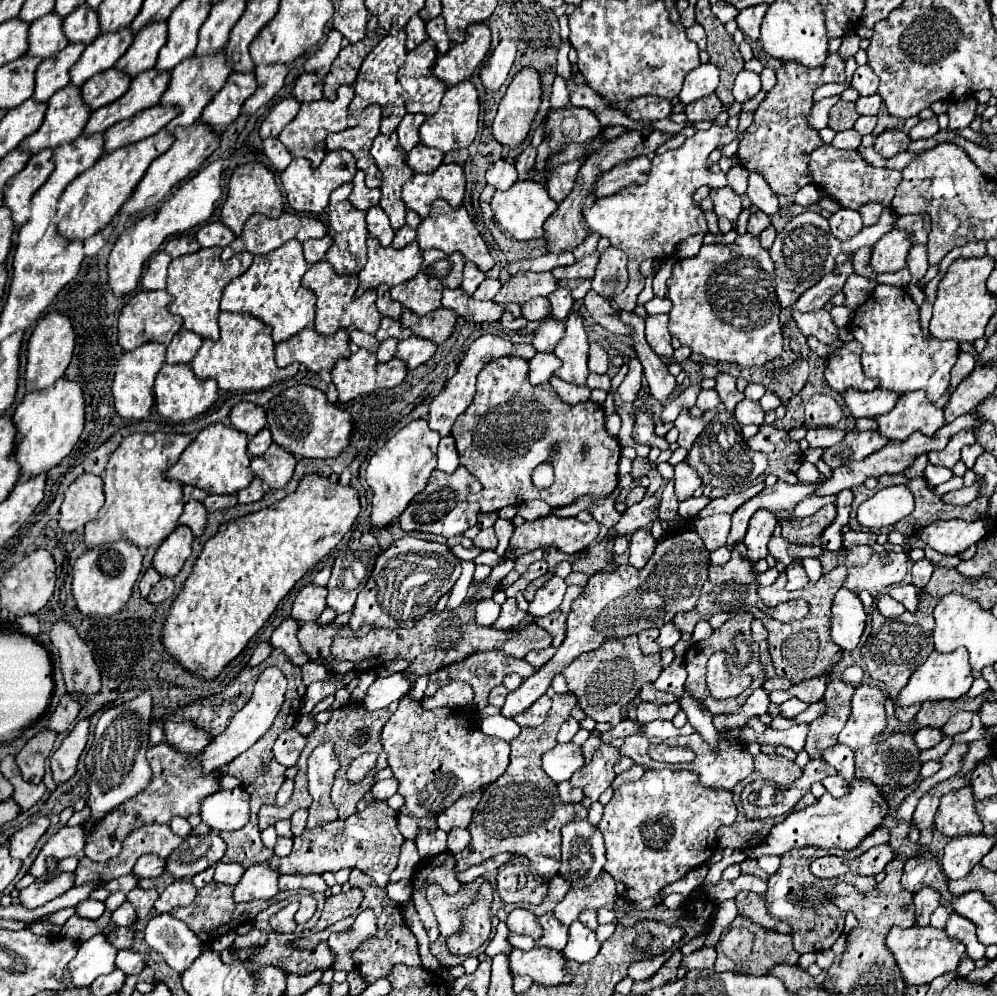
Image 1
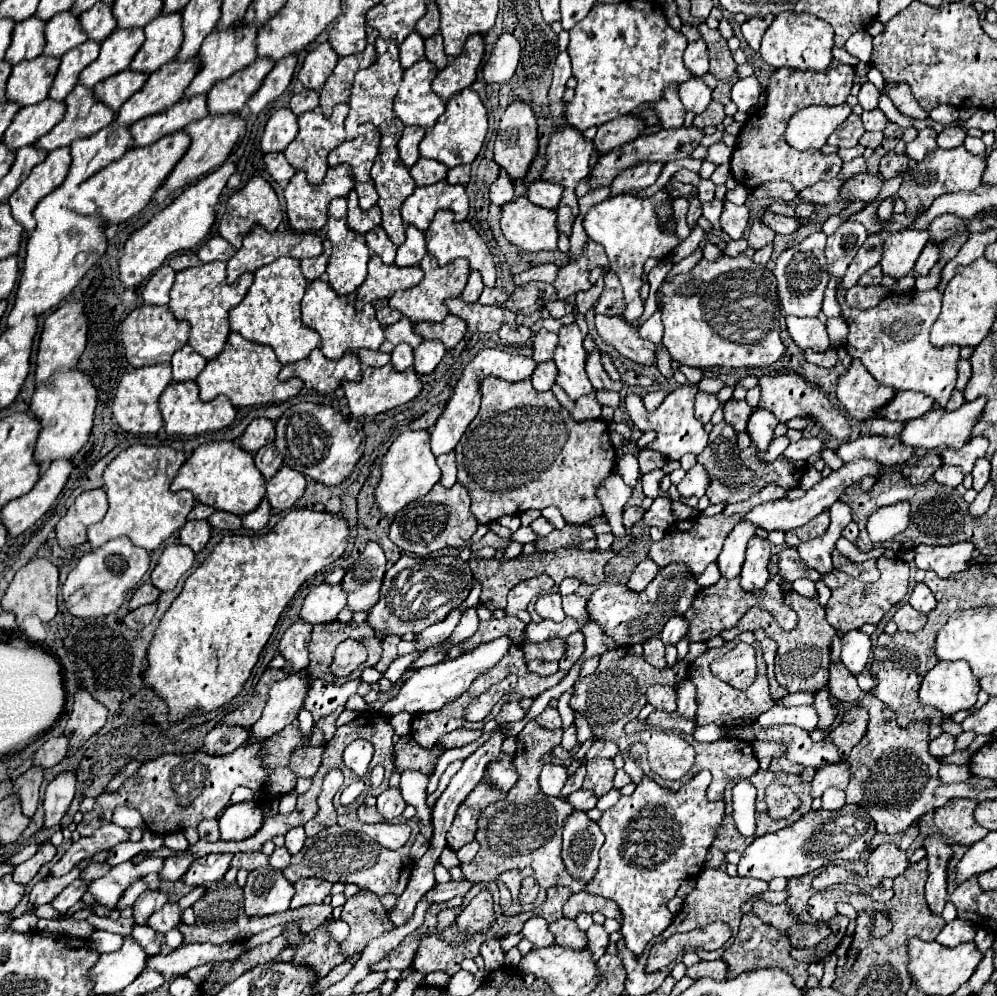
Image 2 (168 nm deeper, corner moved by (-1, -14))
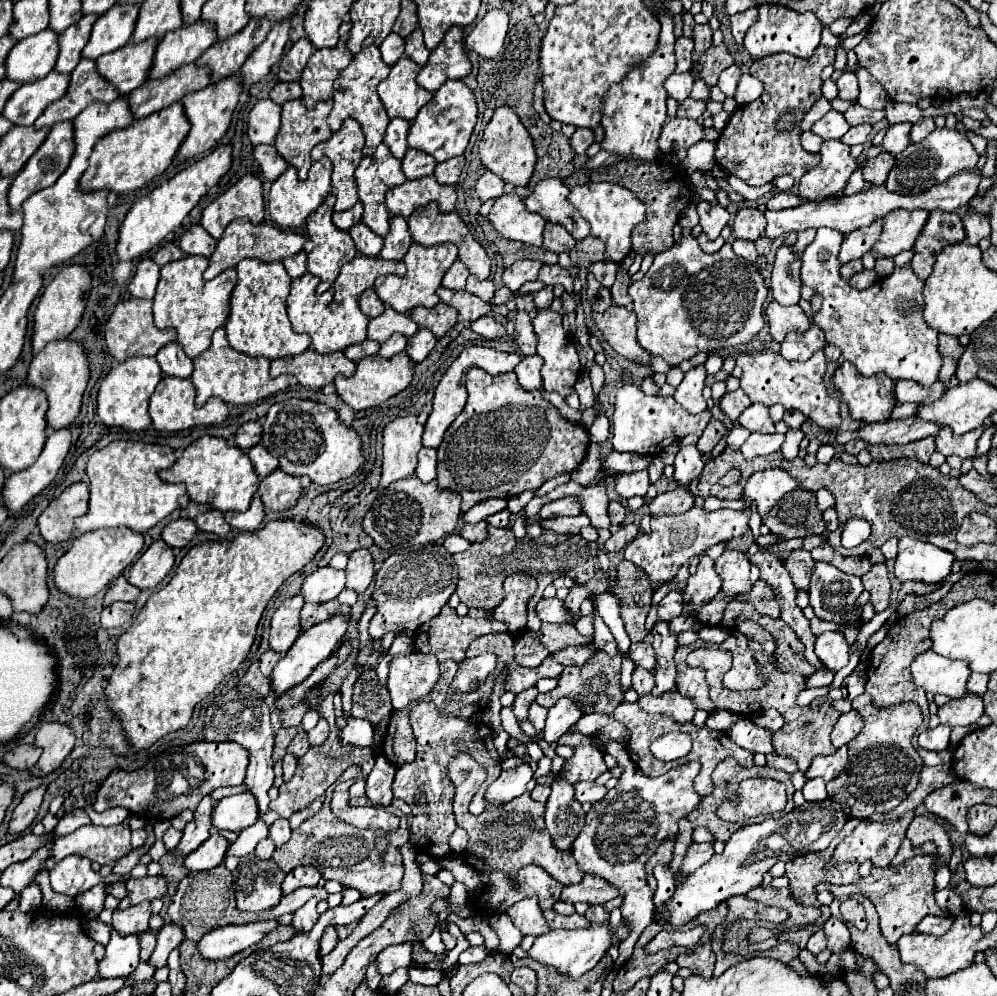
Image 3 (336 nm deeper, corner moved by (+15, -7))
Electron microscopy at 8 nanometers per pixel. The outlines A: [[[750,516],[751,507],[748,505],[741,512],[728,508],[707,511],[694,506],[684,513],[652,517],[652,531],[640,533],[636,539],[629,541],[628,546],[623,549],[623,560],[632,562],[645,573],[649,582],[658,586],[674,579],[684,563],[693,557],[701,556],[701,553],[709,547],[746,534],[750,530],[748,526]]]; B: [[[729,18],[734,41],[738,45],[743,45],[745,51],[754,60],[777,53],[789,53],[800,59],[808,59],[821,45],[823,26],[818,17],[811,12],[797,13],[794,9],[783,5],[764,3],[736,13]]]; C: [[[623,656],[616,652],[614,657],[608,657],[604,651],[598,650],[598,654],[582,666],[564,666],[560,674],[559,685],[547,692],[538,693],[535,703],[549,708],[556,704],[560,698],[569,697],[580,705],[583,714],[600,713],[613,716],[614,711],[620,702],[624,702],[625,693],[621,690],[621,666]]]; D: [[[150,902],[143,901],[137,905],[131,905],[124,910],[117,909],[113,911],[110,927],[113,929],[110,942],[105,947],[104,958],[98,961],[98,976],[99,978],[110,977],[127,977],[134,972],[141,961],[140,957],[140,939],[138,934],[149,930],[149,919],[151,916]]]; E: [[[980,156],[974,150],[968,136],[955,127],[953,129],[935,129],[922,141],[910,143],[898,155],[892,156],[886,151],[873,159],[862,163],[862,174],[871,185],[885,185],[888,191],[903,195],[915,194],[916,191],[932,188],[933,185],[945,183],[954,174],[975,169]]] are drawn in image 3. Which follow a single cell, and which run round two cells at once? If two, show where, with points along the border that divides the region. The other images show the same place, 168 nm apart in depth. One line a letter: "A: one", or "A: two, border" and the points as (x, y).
A: one
B: two, border (757, 6), (756, 20), (743, 36), (743, 44)
C: one
D: two, border (113, 930), (123, 936), (128, 934), (137, 935)
E: two, border (895, 156), (894, 162), (884, 181), (885, 184)

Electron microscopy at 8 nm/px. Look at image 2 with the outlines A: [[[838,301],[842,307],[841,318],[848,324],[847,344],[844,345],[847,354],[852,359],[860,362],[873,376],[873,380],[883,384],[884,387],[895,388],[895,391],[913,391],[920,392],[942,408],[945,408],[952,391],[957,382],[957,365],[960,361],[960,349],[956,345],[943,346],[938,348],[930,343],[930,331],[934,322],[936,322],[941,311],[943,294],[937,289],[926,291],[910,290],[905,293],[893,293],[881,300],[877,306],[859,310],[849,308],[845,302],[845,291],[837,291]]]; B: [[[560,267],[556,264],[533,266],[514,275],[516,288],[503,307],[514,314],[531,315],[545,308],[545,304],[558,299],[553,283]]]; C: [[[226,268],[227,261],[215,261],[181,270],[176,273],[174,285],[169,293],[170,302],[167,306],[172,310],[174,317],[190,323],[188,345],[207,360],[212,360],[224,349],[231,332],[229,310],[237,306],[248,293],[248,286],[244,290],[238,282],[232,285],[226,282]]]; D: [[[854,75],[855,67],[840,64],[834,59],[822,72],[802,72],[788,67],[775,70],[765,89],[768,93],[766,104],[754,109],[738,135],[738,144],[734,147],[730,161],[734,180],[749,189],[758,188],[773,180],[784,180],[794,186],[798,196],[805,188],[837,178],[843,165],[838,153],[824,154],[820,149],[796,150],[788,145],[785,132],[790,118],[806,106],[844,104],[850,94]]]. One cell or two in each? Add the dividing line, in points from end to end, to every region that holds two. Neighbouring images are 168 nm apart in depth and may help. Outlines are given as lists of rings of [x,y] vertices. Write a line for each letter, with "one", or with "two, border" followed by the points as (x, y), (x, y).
A: one
B: two, border (552, 284), (535, 280), (516, 287)
C: one
D: one

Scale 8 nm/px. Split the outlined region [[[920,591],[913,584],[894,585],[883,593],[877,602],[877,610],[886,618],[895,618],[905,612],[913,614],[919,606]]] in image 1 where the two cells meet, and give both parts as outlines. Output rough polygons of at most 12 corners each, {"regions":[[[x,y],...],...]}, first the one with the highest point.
{"regions":[[[913,584],[894,585],[886,593],[917,612],[920,591]],[[886,592],[879,597],[878,612],[895,618],[907,611]]]}

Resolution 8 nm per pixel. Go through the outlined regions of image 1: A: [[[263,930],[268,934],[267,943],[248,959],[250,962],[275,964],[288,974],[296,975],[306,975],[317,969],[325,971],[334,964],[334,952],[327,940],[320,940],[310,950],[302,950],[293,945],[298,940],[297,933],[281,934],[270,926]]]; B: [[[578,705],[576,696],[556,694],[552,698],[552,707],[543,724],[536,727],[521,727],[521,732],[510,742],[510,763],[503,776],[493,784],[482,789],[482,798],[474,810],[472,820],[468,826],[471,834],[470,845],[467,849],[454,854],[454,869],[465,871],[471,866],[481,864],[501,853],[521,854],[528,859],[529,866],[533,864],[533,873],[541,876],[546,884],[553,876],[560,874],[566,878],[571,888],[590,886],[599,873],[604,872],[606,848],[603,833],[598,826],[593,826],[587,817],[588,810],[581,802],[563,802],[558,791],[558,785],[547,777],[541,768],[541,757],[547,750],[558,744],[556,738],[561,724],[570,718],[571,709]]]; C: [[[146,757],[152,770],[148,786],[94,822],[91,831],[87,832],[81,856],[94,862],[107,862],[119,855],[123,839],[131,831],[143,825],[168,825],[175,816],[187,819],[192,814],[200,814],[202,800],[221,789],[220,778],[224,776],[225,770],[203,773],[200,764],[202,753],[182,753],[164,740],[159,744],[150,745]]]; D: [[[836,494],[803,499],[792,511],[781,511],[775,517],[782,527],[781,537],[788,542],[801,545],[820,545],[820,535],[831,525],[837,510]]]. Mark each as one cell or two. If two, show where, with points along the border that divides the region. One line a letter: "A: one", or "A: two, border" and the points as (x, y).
A: one
B: two, border (586, 817), (571, 818), (560, 828), (560, 866), (558, 873)
C: one
D: two, border (834, 504), (824, 504), (807, 517), (797, 519), (786, 518), (779, 522)

